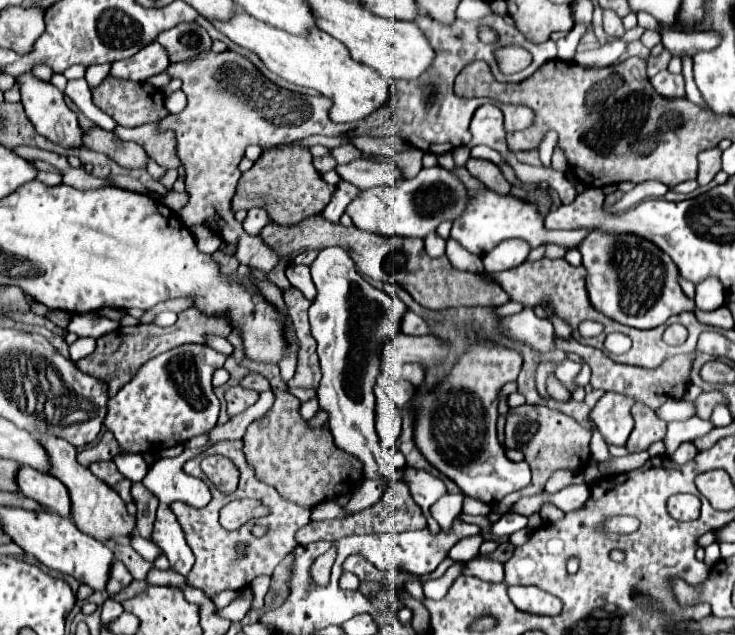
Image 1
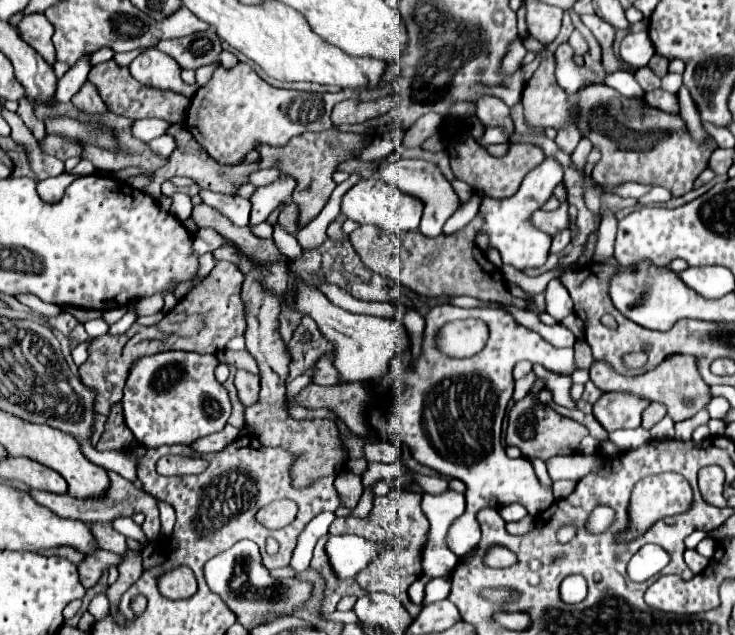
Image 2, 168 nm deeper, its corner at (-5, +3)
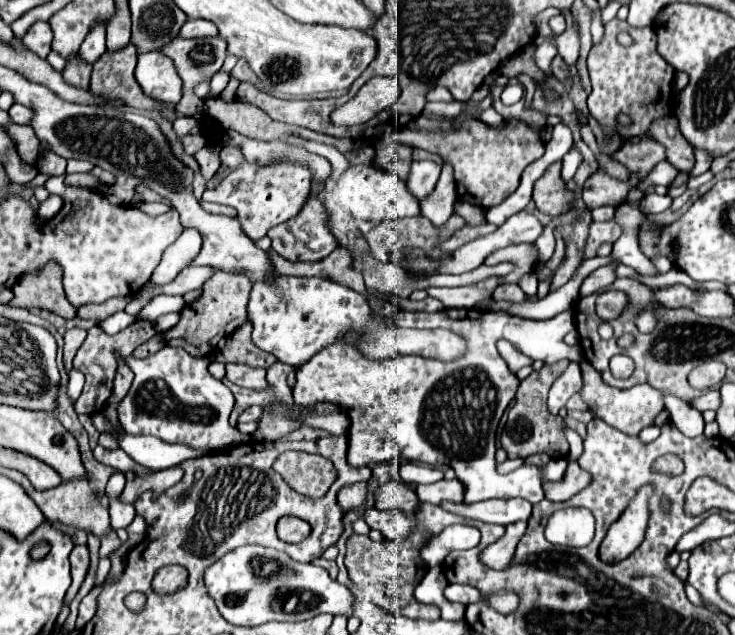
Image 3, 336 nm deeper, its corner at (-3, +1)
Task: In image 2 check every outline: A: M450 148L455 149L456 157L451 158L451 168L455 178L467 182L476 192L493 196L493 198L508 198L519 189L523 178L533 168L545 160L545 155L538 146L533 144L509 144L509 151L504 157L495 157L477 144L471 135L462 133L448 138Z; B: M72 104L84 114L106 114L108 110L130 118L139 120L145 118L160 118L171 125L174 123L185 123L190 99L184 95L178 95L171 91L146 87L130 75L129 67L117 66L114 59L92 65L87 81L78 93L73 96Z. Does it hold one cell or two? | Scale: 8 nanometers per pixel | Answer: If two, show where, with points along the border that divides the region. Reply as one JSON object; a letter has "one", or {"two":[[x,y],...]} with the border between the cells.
{"A":"one","B":{"two":[[87,81],[93,85],[108,109]]}}

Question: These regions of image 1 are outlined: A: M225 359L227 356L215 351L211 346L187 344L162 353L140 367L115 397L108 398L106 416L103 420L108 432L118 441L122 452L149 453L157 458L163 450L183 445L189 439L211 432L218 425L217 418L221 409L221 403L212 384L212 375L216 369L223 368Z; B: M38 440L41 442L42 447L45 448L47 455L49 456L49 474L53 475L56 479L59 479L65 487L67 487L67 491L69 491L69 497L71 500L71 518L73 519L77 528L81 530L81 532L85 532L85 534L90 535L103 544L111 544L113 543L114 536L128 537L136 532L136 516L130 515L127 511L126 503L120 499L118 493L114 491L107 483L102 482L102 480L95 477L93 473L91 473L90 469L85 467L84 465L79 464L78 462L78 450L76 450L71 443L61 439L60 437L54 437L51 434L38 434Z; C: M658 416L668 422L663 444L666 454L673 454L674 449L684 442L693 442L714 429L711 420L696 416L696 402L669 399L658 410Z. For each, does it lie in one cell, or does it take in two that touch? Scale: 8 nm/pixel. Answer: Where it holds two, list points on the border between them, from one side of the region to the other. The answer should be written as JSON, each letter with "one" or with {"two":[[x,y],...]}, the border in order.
{"A":"one","B":"one","C":{"two":[[696,416],[682,420],[668,422]]}}

